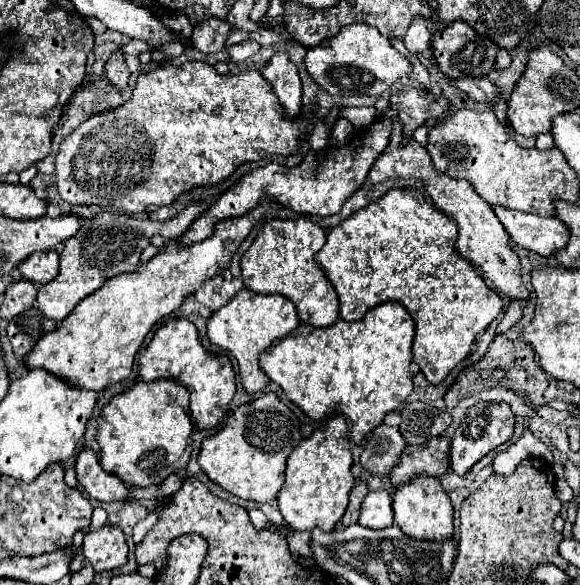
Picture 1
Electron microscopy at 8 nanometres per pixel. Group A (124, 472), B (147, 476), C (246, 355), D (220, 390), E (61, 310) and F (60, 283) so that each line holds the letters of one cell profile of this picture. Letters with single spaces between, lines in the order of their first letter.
A B
C
D
E F

